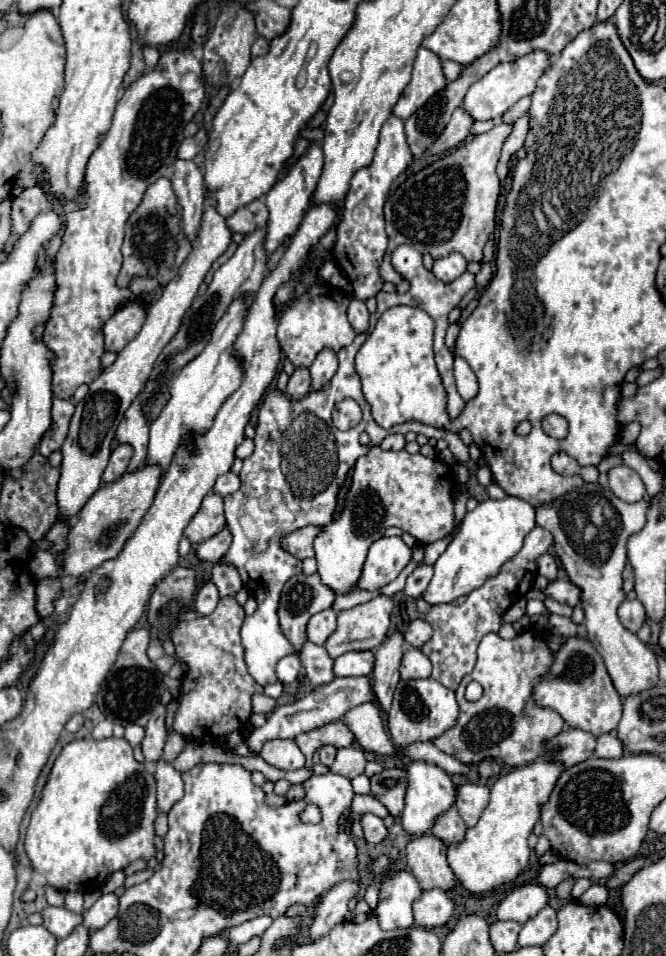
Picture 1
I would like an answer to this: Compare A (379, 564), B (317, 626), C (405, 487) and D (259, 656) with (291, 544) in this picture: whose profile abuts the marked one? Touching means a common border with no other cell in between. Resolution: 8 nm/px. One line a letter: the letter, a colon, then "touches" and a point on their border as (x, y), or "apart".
A: apart
B: apart
C: touches (313, 542)
D: touches (290, 533)

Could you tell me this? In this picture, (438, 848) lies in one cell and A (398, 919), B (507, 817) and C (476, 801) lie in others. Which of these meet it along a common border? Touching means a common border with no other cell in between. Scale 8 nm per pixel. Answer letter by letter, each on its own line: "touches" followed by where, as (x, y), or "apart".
A: touches (415, 878)
B: touches (449, 866)
C: apart

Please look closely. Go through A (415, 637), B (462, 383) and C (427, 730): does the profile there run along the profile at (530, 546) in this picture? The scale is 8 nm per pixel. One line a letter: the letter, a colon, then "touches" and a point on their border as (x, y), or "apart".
A: touches (431, 634)
B: apart
C: touches (442, 684)

